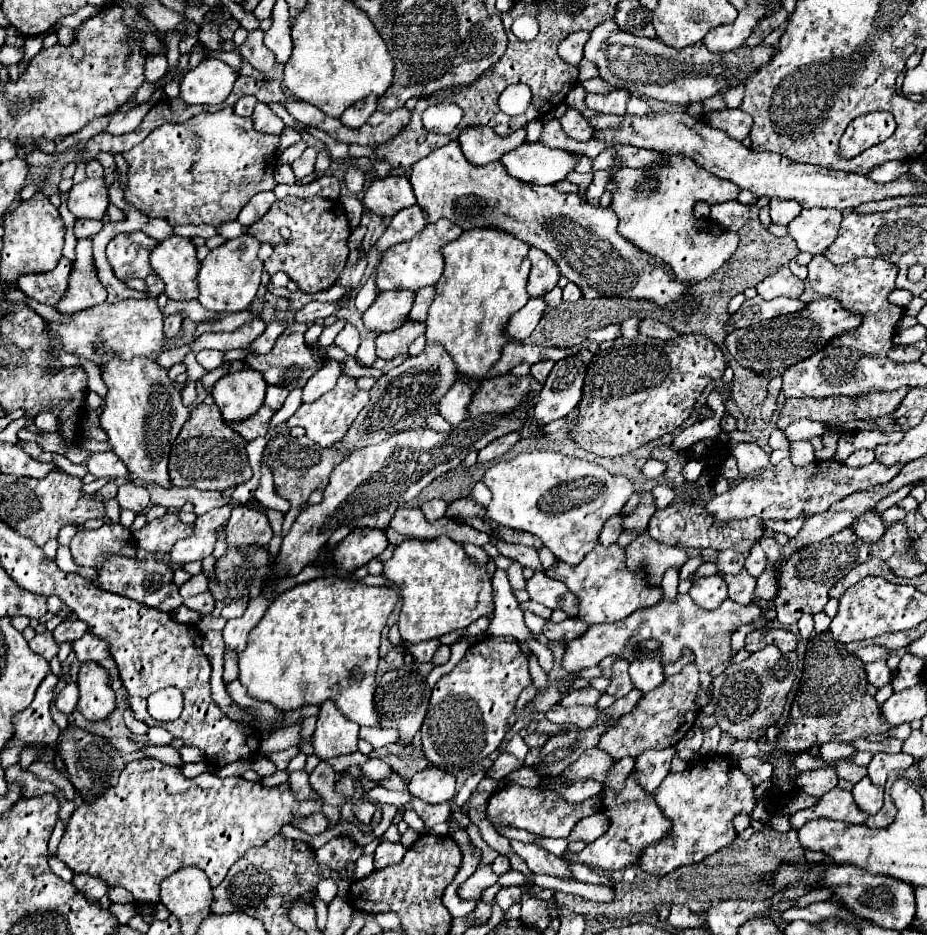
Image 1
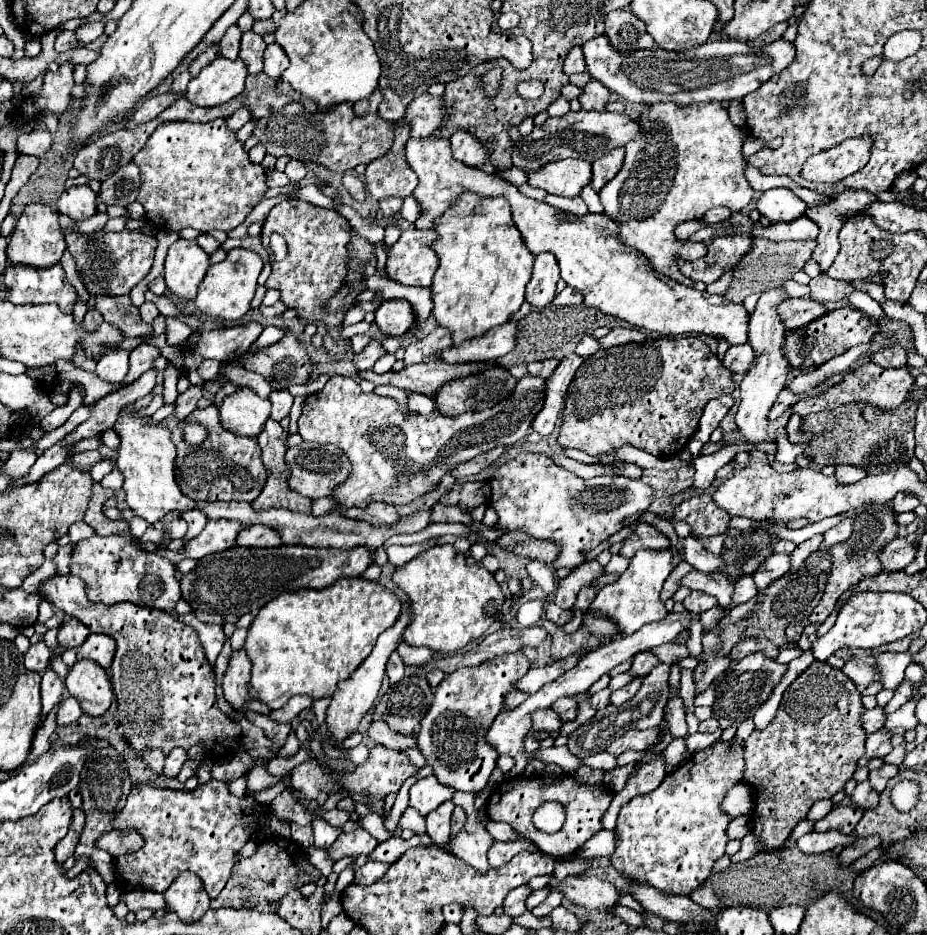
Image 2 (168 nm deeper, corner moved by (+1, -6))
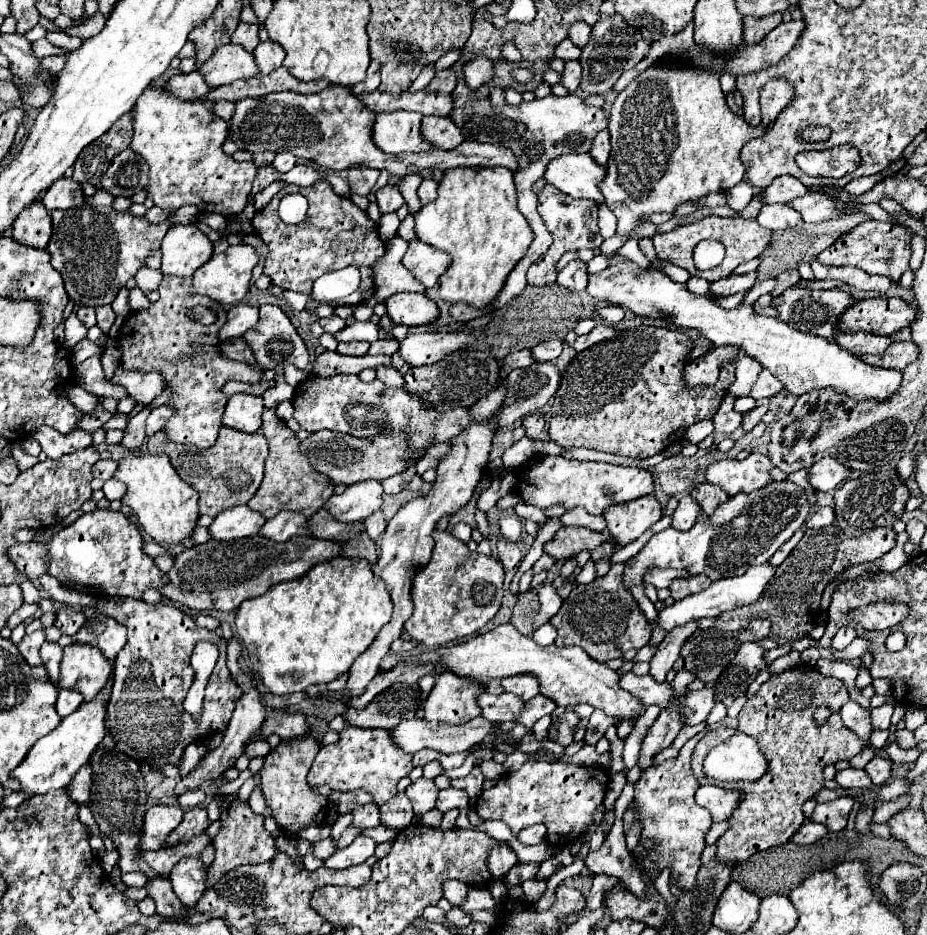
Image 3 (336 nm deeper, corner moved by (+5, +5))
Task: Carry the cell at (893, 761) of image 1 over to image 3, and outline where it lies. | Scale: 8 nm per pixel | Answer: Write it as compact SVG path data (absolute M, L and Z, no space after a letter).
M874 757L864 769L870 775L870 779L872 779L874 785L884 785L888 781L888 777L890 777L890 767L892 767L892 763L888 759Z

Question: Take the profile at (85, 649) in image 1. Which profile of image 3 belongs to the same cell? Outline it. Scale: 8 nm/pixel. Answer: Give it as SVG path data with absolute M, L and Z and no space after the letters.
M92 613L76 633L76 639L78 643L88 643L102 649L106 659L114 661L126 643L126 627L112 617L106 617L104 613Z

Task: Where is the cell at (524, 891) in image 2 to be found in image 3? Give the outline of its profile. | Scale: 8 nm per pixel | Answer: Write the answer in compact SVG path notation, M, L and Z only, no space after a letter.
M516 863L516 867L506 875L506 885L518 885L526 879L536 879L540 863Z

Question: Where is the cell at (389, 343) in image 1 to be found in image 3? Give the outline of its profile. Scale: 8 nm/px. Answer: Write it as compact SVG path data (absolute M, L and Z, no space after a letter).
M352 341L352 343L338 343L336 351L342 355L366 355L370 343L366 341Z

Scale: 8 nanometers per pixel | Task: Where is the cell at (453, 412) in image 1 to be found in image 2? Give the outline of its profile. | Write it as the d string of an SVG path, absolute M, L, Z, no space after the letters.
M410 394L410 396L408 396L408 406L410 406L410 410L414 410L414 412L418 412L418 414L438 412L436 400L430 398L430 396L422 396L422 394Z

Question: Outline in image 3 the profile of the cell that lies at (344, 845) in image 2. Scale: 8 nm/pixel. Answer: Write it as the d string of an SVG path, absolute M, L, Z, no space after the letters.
M370 803L370 805L362 805L358 809L354 809L354 827L358 829L368 829L368 827L378 827L380 825L380 813L378 813L378 805Z

